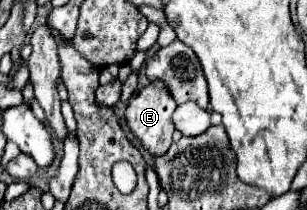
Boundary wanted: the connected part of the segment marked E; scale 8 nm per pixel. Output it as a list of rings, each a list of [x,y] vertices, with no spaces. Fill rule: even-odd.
[[[154,82],[154,86],[148,84],[128,102],[124,114],[126,124],[142,148],[152,156],[166,154],[172,144],[174,126],[170,126],[170,114],[174,110],[176,102],[162,82]]]

